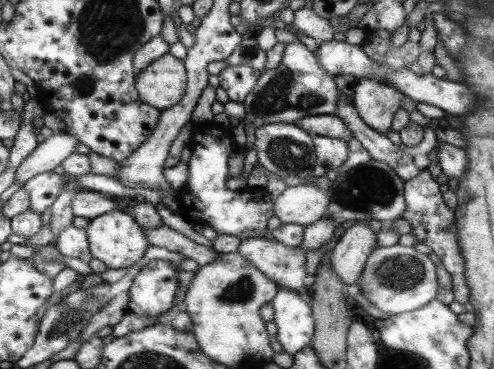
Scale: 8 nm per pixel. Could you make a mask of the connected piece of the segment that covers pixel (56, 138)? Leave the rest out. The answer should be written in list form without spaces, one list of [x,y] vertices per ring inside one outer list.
[[[67,131],[53,134],[20,167],[17,180],[25,187],[30,179],[39,174],[61,171],[63,164],[76,153],[78,143],[81,143],[80,139]]]

